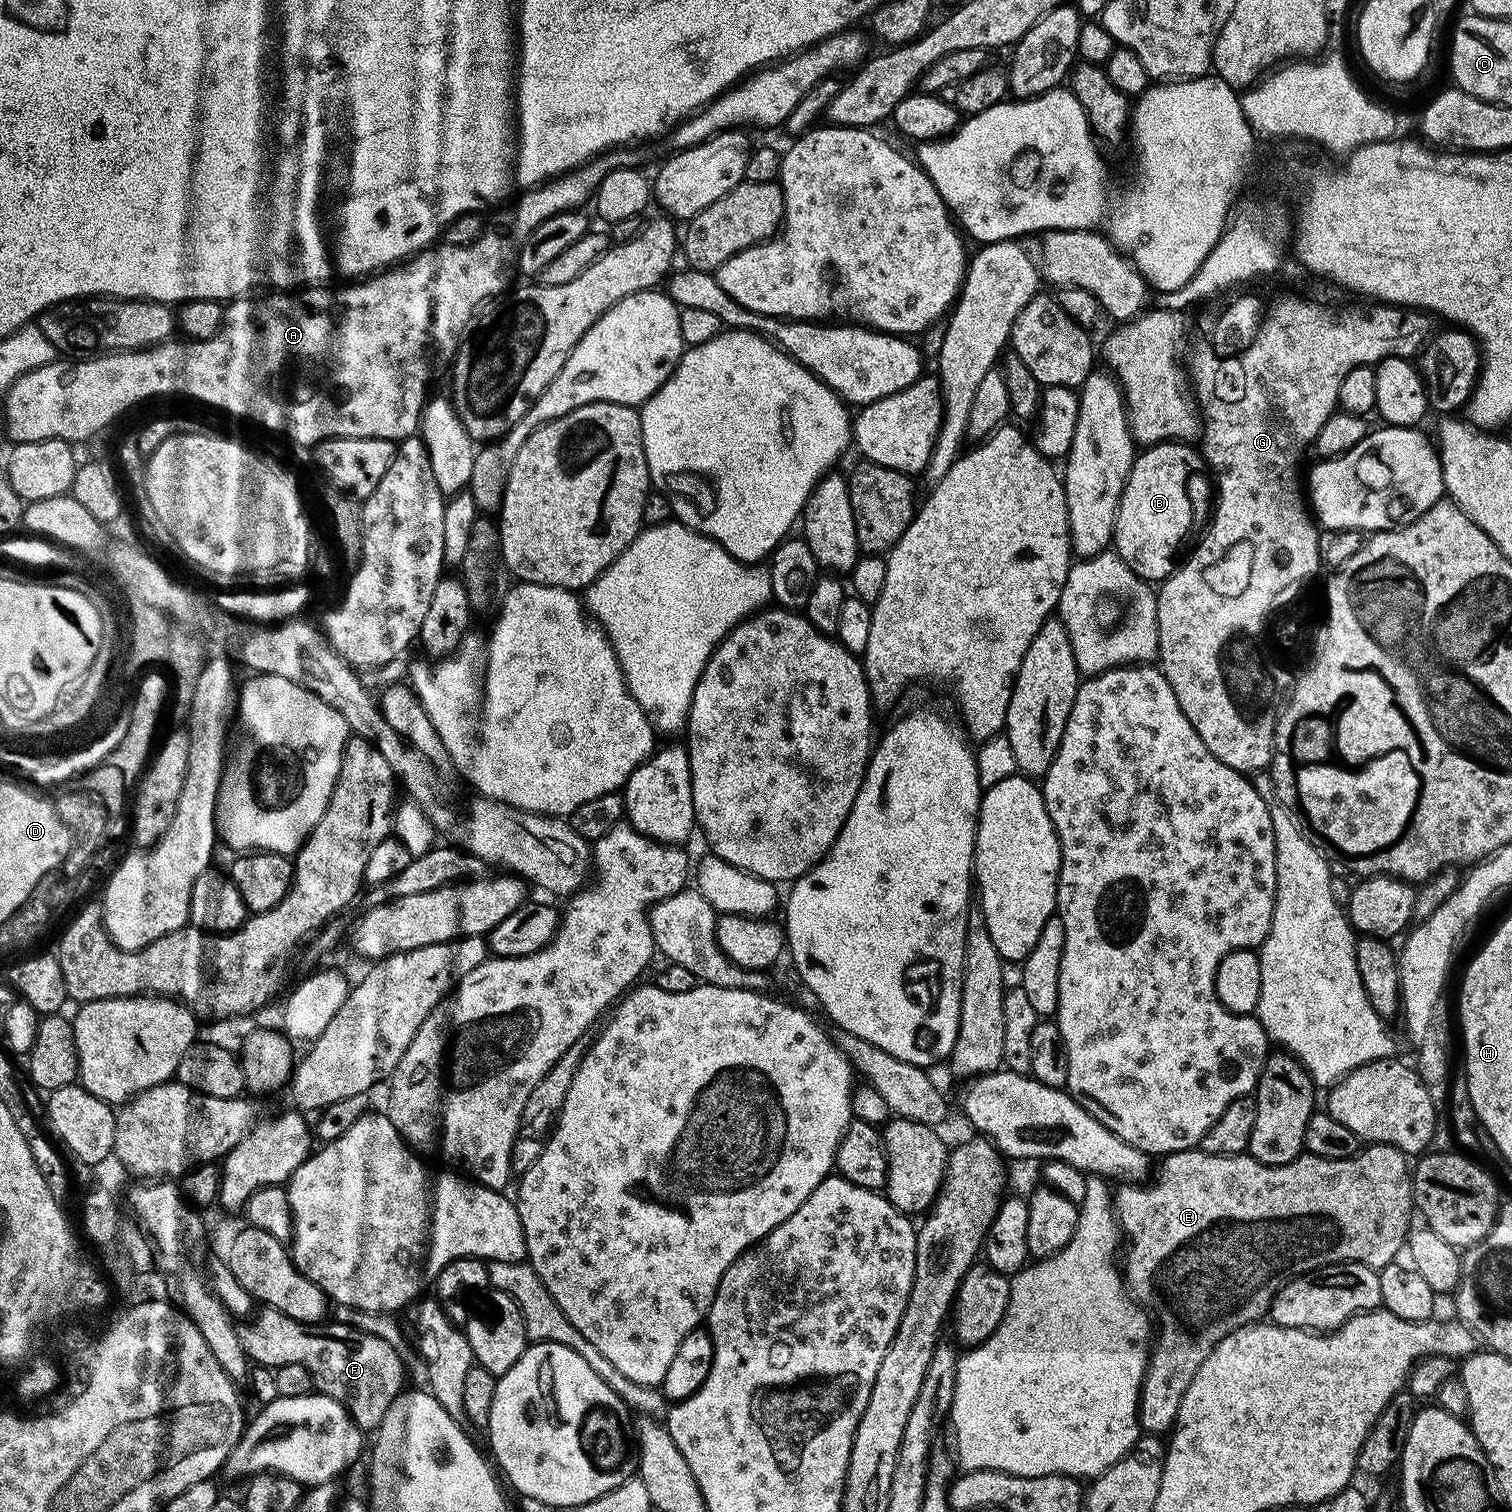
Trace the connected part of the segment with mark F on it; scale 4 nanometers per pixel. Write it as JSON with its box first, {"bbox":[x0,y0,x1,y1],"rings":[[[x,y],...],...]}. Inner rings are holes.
{"bbox":[239,1306,406,1433],"rings":[[[264,1306],[247,1322],[241,1323],[239,1330],[242,1346],[253,1365],[273,1370],[295,1364],[306,1366],[306,1370],[310,1370],[313,1389],[321,1396],[329,1396],[337,1400],[348,1412],[348,1417],[360,1427],[361,1433],[375,1433],[382,1418],[386,1418],[386,1410],[390,1410],[392,1403],[398,1399],[401,1392],[405,1391],[406,1373],[400,1353],[396,1352],[390,1343],[384,1342],[382,1338],[364,1333],[350,1325],[335,1322],[303,1324],[278,1310]]]}

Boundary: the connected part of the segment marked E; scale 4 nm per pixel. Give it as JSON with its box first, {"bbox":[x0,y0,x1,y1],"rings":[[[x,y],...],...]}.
{"bbox":[1114,1143,1414,1434],"rings":[[[1369,1143],[1350,1158],[1341,1160],[1301,1154],[1289,1164],[1263,1164],[1247,1154],[1210,1154],[1201,1152],[1199,1147],[1188,1148],[1185,1152],[1169,1152],[1161,1160],[1164,1161],[1161,1162],[1160,1169],[1157,1172],[1155,1169],[1154,1175],[1147,1182],[1124,1182],[1114,1192],[1114,1211],[1120,1231],[1126,1237],[1126,1247],[1122,1252],[1124,1283],[1132,1299],[1141,1309],[1147,1310],[1154,1321],[1154,1343],[1150,1348],[1148,1369],[1144,1372],[1144,1381],[1140,1387],[1140,1426],[1148,1434],[1164,1434],[1175,1425],[1178,1406],[1182,1406],[1186,1386],[1190,1386],[1194,1374],[1198,1374],[1198,1366],[1206,1362],[1210,1350],[1214,1350],[1214,1346],[1218,1346],[1222,1338],[1239,1328],[1263,1321],[1269,1315],[1273,1298],[1284,1284],[1306,1272],[1315,1272],[1317,1268],[1325,1268],[1328,1264],[1342,1264],[1346,1260],[1353,1260],[1377,1270],[1386,1267],[1399,1257],[1396,1256],[1399,1252],[1401,1255],[1408,1239],[1410,1225],[1413,1223],[1412,1216],[1414,1217],[1410,1160],[1393,1144]]]}

